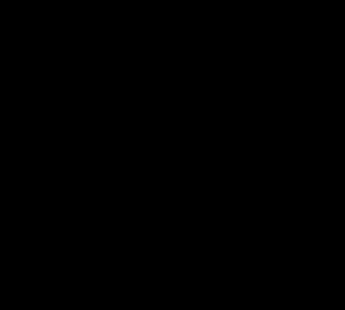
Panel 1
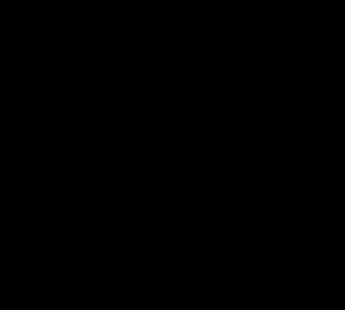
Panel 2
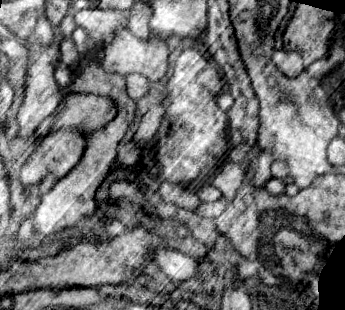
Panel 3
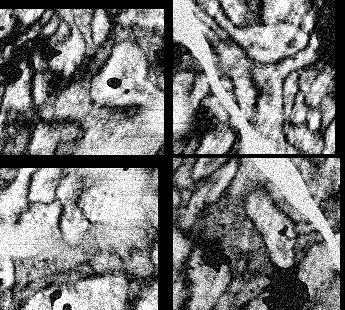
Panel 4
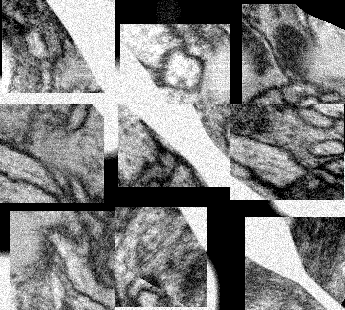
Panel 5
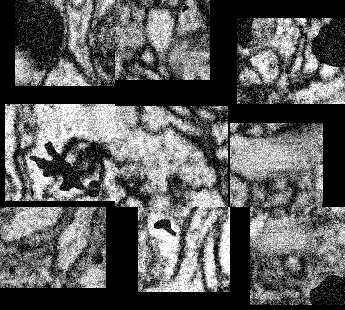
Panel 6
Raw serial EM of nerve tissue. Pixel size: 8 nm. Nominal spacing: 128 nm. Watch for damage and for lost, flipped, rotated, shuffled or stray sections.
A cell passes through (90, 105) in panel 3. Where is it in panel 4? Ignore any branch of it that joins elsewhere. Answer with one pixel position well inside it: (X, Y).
(46, 180)

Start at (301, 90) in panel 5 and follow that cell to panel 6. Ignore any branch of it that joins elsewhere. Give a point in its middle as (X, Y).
(79, 21)

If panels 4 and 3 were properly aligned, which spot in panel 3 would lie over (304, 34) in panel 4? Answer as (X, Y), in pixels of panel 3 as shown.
(301, 69)

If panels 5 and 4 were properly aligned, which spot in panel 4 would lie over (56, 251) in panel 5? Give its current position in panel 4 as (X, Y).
(234, 247)

